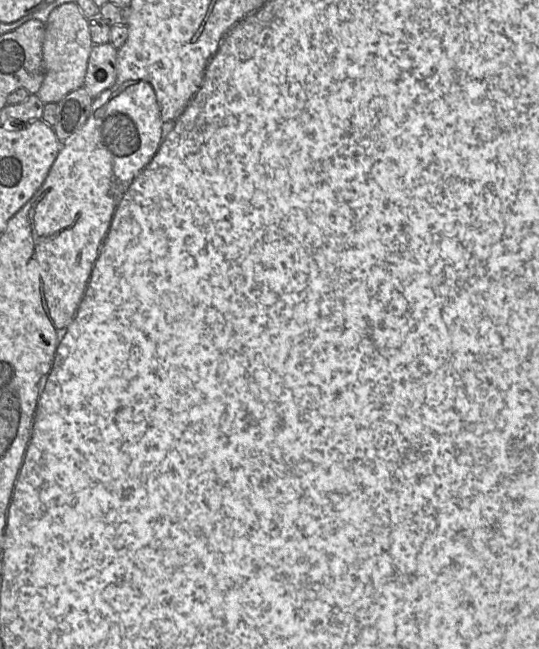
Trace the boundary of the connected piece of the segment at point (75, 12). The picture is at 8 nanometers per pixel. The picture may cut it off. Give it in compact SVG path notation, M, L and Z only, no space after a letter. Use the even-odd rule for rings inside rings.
M64 3L49 14L43 42L44 79L36 95L45 103L57 103L68 93L84 86L93 42L88 20L77 3Z

